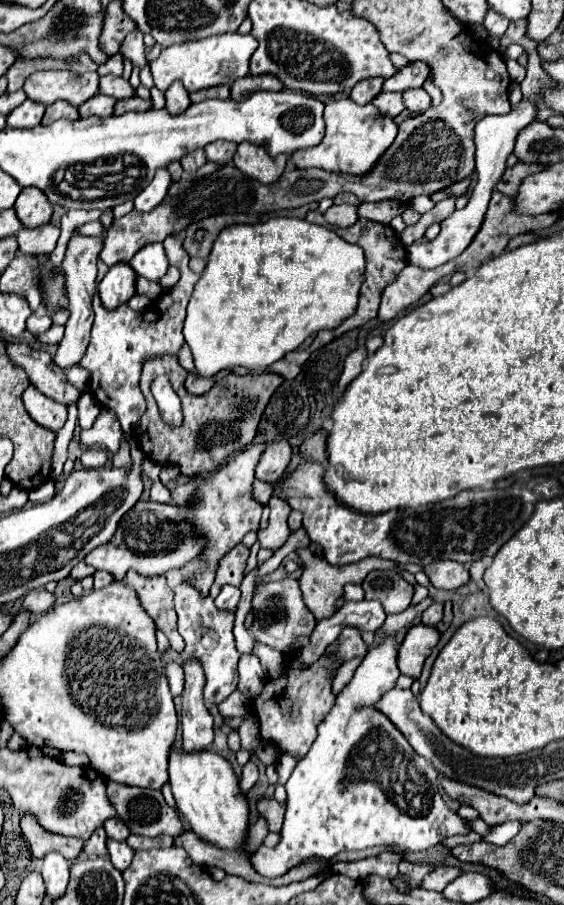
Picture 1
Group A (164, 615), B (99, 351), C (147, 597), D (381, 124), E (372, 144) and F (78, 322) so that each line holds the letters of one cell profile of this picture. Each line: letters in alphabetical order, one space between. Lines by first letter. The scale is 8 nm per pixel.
A C
B
D E
F

